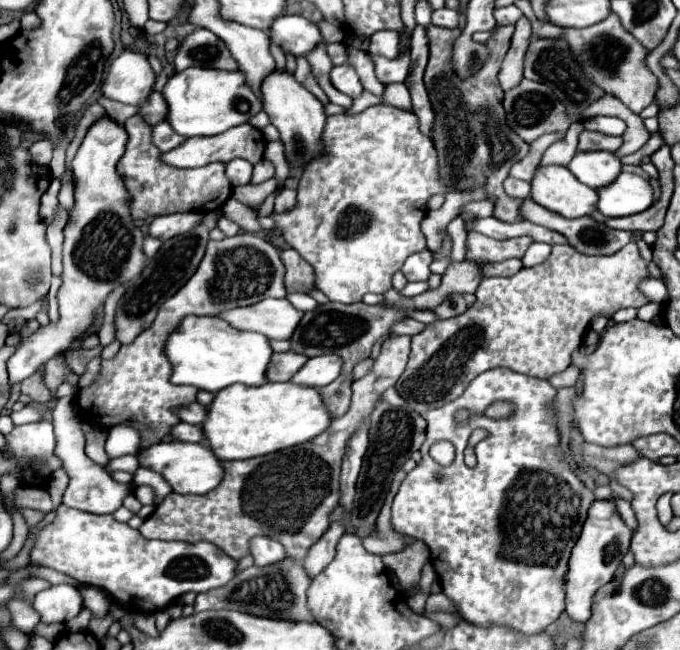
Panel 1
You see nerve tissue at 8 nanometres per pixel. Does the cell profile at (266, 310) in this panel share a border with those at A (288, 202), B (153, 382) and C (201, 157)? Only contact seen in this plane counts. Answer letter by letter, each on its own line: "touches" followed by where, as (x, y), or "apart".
A: apart
B: touches (251, 304)
C: apart

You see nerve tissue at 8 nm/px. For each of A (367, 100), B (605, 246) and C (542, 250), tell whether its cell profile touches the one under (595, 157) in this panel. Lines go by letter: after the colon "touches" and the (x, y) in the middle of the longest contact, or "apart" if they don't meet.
A: apart
B: apart
C: apart

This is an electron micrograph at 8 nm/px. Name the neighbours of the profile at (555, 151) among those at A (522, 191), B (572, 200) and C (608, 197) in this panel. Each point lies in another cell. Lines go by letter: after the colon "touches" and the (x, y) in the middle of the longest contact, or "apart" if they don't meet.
A: apart
B: touches (553, 164)
C: apart

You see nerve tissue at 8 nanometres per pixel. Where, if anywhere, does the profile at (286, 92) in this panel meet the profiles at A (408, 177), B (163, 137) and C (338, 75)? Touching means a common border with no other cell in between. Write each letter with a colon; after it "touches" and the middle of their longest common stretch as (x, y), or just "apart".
A: touches (321, 145)
B: apart
C: apart

